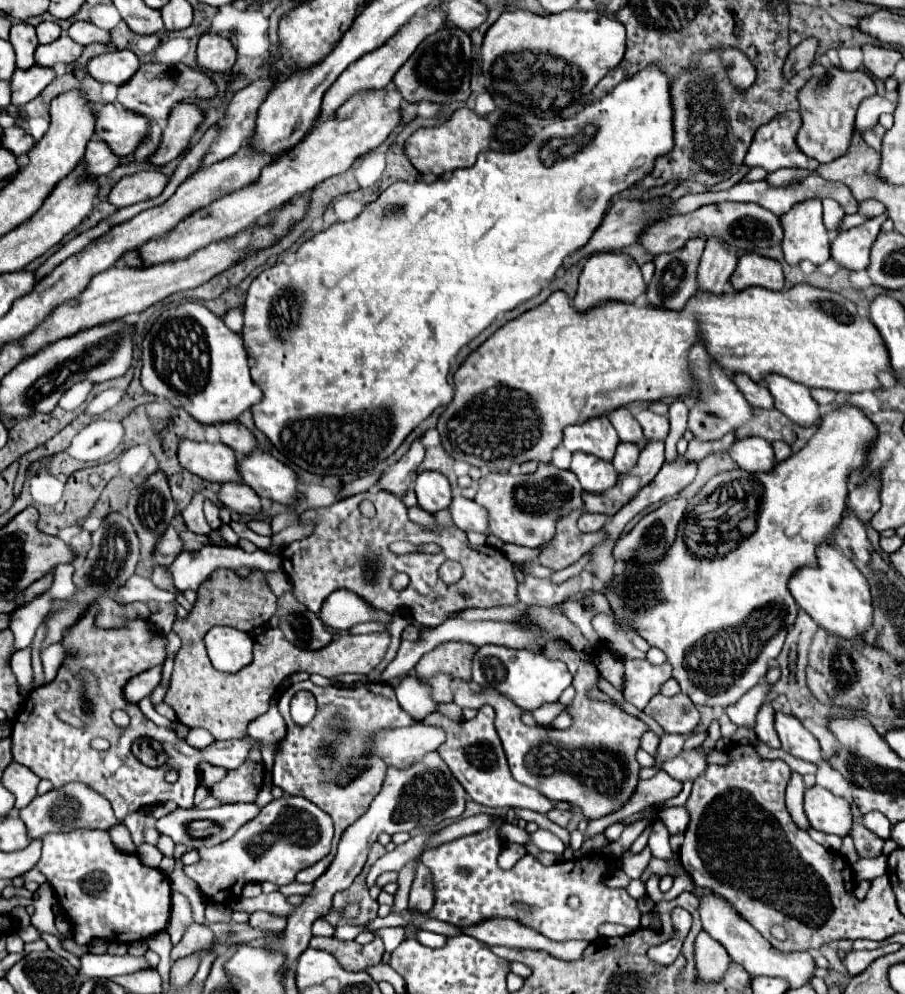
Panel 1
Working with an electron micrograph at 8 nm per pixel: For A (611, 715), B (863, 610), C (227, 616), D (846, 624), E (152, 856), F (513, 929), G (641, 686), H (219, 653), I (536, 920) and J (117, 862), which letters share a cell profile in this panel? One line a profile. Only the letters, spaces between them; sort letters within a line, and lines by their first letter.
A
B D
C
E
F
G
H
I
J

